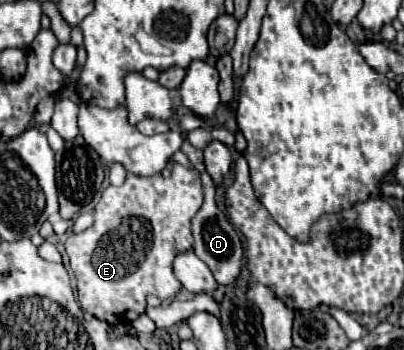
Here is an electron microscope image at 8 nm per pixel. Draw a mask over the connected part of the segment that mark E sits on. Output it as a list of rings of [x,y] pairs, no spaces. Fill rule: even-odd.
[[[177,163],[173,165],[169,179],[127,175],[127,181],[121,187],[109,185],[103,191],[99,205],[95,207],[95,225],[85,229],[83,233],[69,235],[65,241],[65,249],[77,277],[77,295],[81,307],[97,319],[103,319],[107,323],[121,323],[135,321],[145,311],[145,297],[149,293],[157,295],[159,299],[177,295],[181,283],[173,275],[173,259],[177,253],[185,253],[193,247],[191,219],[201,205],[203,183],[199,171]]]

